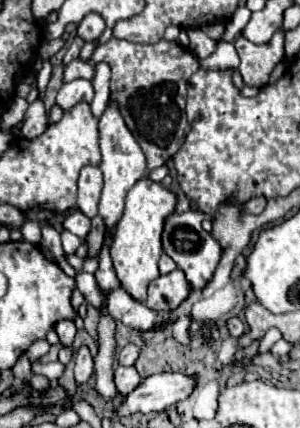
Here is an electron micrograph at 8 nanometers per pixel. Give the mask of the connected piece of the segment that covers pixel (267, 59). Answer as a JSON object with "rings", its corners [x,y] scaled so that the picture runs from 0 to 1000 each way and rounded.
{"rings":[[[933,65],[900,103],[840,103],[813,84],[793,84],[780,107],[800,131],[793,168],[807,173],[820,201],[867,206],[893,196],[913,154],[947,140],[947,70]]]}

